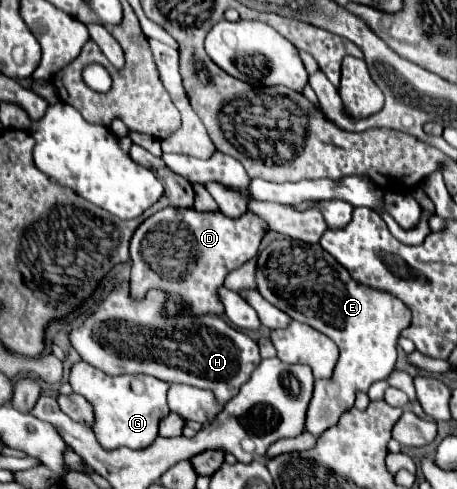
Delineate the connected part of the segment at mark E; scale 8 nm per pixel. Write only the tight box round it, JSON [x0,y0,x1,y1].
[255,236,411,436]

